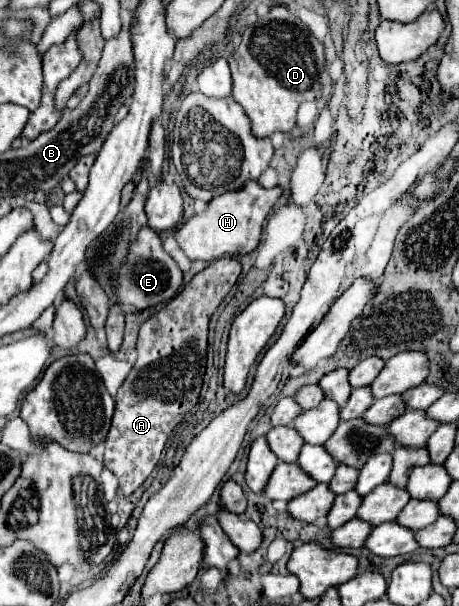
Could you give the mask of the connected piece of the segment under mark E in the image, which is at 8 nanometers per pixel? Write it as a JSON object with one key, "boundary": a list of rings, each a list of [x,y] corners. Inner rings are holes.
{"boundary":[[[142,227],[138,239],[132,243],[124,267],[120,267],[120,283],[116,283],[116,299],[122,305],[132,305],[136,309],[156,307],[174,299],[184,283],[178,263],[162,249],[162,241],[156,231]]]}

